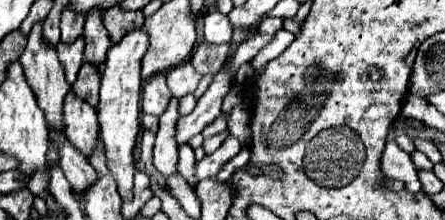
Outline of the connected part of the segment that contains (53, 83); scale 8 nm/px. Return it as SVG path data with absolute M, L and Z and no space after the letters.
M37 22L31 32L29 32L29 38L27 38L27 46L21 54L21 64L23 64L23 72L25 72L25 78L31 86L31 90L35 92L35 98L41 106L41 110L45 112L45 118L47 118L47 126L51 128L61 128L63 126L63 98L65 94L69 92L69 84L65 80L65 70L61 68L61 62L55 54L55 48L43 40L43 32L41 32L43 24Z

